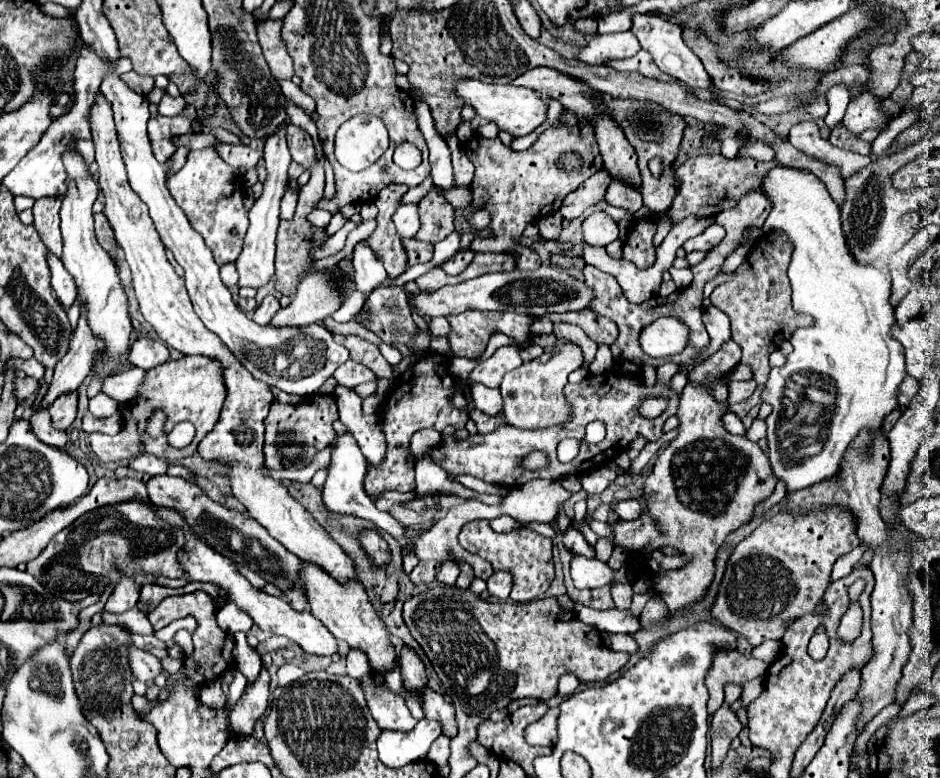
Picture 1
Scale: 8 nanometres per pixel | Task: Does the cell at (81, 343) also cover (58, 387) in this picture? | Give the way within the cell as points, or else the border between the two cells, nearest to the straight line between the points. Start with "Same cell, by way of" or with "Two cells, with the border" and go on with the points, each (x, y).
Same cell, by way of (83, 349)

